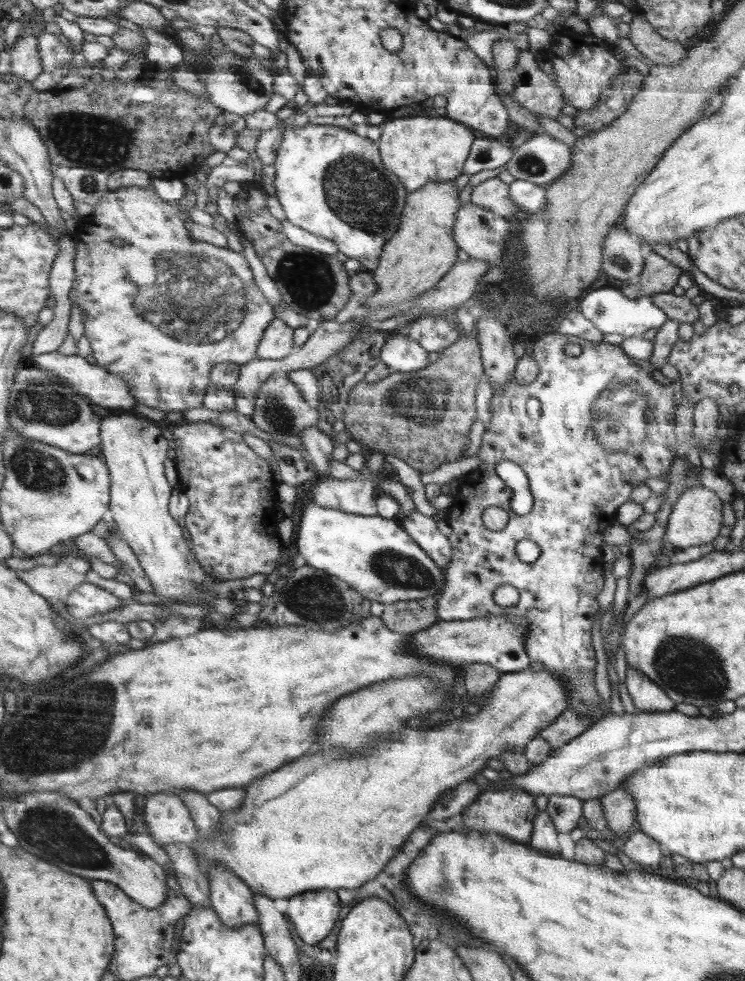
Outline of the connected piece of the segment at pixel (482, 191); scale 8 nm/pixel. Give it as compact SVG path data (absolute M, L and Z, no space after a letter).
M498 176L474 187L470 202L508 219L512 216L521 218L522 214L527 214L511 199L510 185L504 183Z

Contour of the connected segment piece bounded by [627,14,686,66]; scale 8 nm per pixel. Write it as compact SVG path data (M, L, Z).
M640 14L633 17L627 38L636 47L635 50L643 54L653 65L674 66L682 62L686 56L685 46L662 38Z

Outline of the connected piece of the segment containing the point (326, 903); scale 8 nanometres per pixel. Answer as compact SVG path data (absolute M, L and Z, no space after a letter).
M331 890L300 893L288 902L288 918L306 944L315 945L324 940L340 916L338 896Z

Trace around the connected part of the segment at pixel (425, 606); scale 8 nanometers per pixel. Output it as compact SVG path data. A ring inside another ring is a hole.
M429 596L420 600L400 600L390 604L385 604L384 613L379 618L384 620L384 625L388 629L395 631L397 634L412 634L425 630L430 626L438 623L438 615L436 615L438 597Z

